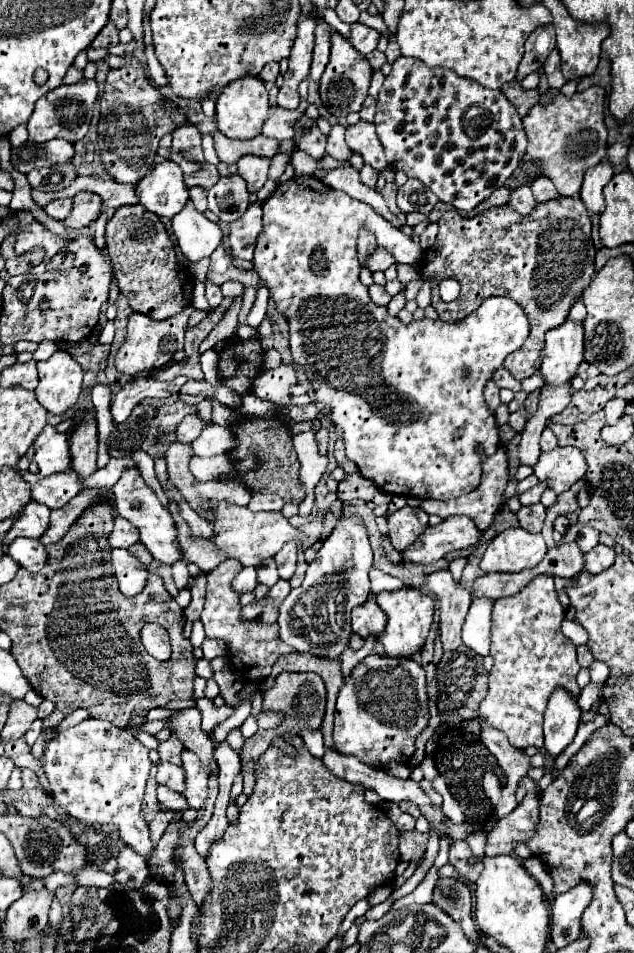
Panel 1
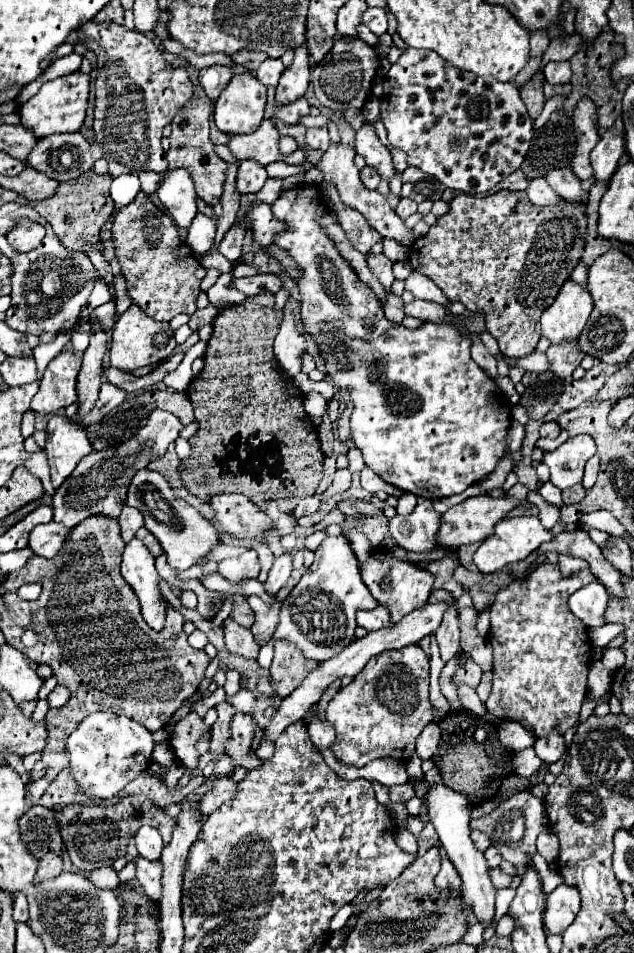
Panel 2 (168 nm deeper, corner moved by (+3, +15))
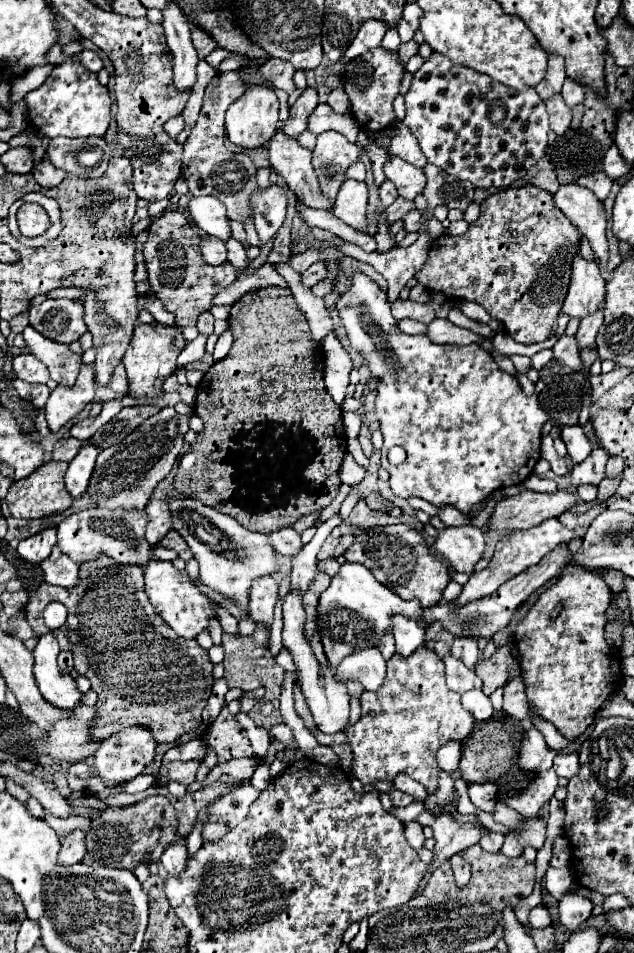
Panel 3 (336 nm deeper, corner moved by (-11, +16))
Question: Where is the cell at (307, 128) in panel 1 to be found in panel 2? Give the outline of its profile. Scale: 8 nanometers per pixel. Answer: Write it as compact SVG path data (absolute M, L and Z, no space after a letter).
M314 127L314 129L308 129L306 131L306 137L304 137L306 145L310 149L320 149L320 151L326 151L330 147L330 137L328 137L328 129L326 127Z

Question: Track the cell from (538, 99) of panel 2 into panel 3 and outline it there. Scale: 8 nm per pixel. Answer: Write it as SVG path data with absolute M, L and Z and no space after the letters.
M554 94L546 100L546 110L548 110L548 116L550 116L550 128L556 134L564 134L570 126L570 118L572 118L570 106L564 104L560 94Z

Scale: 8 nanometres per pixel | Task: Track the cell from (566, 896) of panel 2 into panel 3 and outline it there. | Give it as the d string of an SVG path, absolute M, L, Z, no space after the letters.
M568 892L558 904L560 924L572 932L592 916L592 908L594 906L592 906L592 902L588 898Z

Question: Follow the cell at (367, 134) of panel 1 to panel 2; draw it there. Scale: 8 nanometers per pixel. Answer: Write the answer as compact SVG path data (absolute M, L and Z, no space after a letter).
M364 123L356 131L356 153L362 155L366 159L366 165L374 167L382 179L390 181L396 175L388 147L384 147L380 143L380 139L376 137L374 127L370 123Z

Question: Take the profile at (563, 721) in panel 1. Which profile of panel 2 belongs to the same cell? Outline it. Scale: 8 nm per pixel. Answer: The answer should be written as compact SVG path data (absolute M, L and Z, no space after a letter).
M554 731L554 733L550 733L546 739L536 739L534 749L536 749L536 755L538 755L546 765L552 765L552 763L556 763L556 761L562 757L562 753L566 751L566 743L564 743L564 737L562 737L558 731Z

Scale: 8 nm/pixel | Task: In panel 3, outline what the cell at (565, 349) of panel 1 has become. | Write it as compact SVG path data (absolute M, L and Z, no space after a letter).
M576 256L572 262L572 282L564 300L564 314L568 318L582 320L598 312L604 304L606 288L604 278L596 262L586 262L582 256Z

